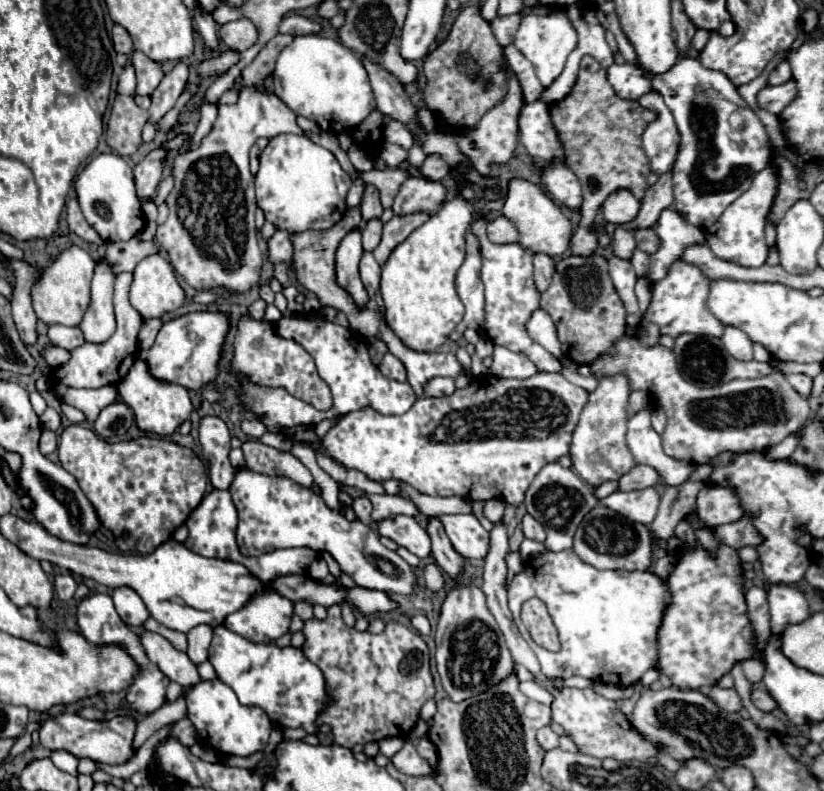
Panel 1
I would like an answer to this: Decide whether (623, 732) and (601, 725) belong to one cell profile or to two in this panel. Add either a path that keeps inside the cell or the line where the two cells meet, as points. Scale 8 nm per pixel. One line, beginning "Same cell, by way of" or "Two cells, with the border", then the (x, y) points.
Same cell, by way of (612, 730)

